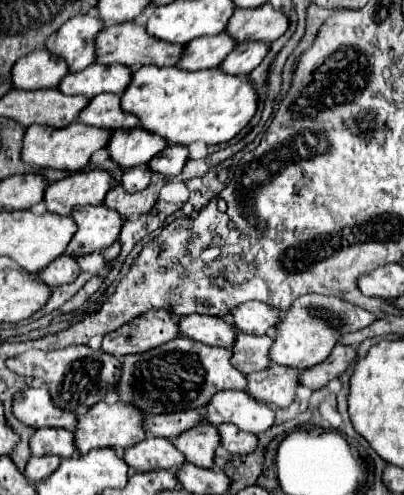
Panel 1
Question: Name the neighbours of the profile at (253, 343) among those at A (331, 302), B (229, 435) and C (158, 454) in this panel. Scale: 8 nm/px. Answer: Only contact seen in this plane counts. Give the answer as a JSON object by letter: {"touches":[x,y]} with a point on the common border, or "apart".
{"A":{"touches":[268,351]},"B":"apart","C":"apart"}

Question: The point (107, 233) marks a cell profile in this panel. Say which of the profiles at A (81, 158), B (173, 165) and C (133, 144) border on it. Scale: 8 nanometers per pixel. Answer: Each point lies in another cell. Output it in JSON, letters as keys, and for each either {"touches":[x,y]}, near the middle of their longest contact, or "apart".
{"A":"apart","B":"apart","C":"apart"}

